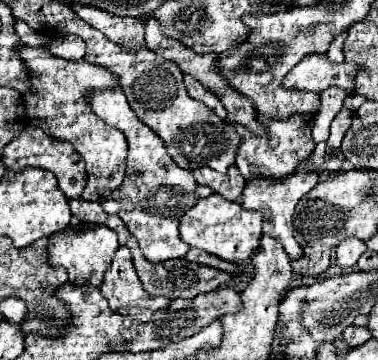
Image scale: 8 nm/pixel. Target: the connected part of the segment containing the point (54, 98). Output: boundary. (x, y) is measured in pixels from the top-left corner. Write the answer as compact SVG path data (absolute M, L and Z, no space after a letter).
M22 46L18 50L18 58L30 72L30 90L24 94L28 122L42 128L56 140L66 140L74 144L74 148L86 162L88 184L82 192L82 198L104 202L124 180L124 160L128 144L120 130L114 130L114 126L104 124L98 116L94 116L94 112L90 112L86 104L86 94L92 90L110 90L118 86L118 78L110 76L106 68L86 64L84 60L64 60L44 48Z

